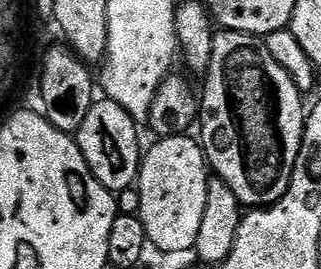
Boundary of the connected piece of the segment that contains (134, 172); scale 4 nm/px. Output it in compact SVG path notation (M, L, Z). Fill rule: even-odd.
M106 97L96 98L91 104L85 121L81 121L77 132L77 142L93 177L106 191L120 193L136 186L141 162L141 147L139 151L140 124L135 122L117 101Z

